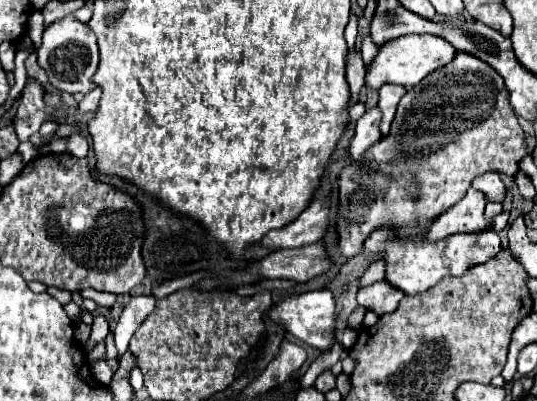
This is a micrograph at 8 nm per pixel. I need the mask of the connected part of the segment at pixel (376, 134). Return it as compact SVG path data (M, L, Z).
M374 106L374 108L366 110L366 114L356 122L356 134L354 134L352 144L350 144L352 158L360 160L362 152L382 138L380 128L378 128L380 120L382 120L382 112L378 106Z

